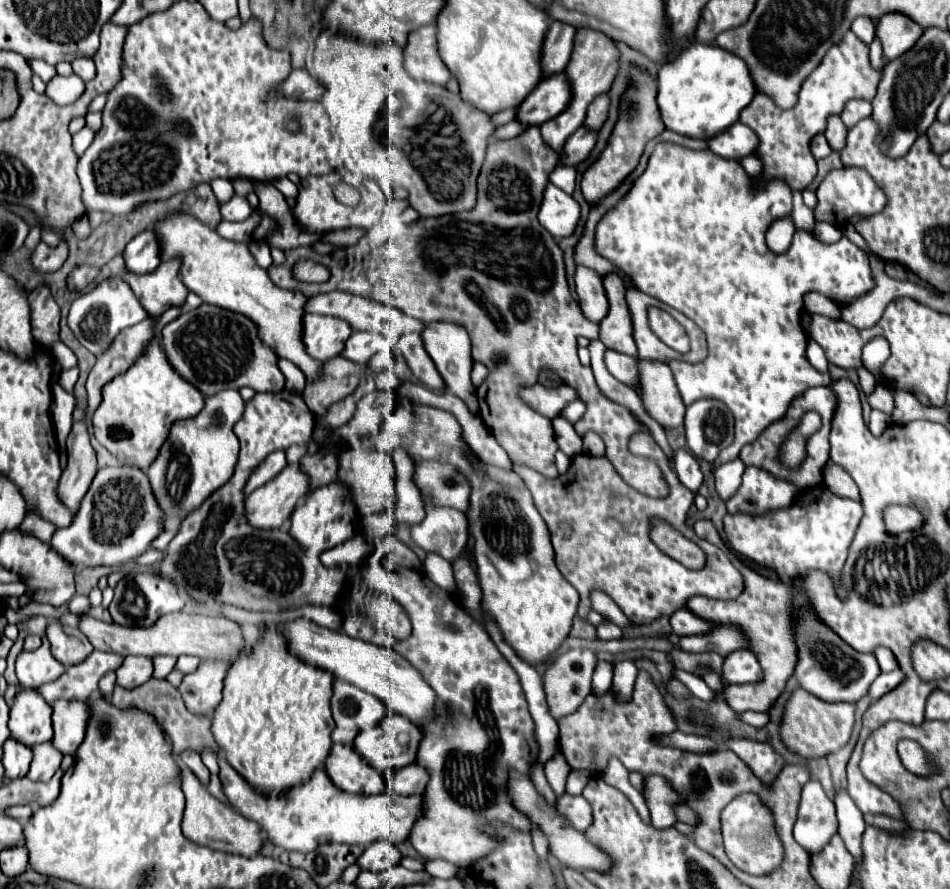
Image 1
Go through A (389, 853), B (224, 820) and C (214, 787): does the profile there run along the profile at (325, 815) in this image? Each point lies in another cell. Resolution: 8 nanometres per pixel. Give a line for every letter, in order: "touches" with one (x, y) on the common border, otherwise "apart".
A: touches (387, 841)
B: touches (249, 819)
C: touches (223, 790)

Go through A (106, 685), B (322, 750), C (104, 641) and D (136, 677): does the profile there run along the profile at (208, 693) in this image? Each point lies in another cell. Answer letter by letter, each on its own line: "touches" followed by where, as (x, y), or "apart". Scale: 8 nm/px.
A: apart
B: touches (222, 690)
C: touches (217, 658)
D: apart

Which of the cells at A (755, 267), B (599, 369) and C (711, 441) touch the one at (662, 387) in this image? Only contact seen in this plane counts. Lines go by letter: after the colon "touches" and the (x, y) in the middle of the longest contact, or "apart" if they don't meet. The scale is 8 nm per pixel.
A: touches (676, 384)
B: touches (649, 413)
C: touches (684, 416)

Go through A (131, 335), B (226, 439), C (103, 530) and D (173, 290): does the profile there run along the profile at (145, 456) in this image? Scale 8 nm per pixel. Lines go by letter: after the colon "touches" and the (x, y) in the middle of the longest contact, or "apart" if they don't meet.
A: touches (127, 370)
B: touches (170, 431)
C: touches (133, 466)
D: touches (169, 308)

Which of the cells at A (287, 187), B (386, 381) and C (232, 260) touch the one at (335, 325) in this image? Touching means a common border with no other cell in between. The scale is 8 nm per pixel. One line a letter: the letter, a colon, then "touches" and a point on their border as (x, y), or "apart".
A: apart
B: apart
C: touches (304, 343)

